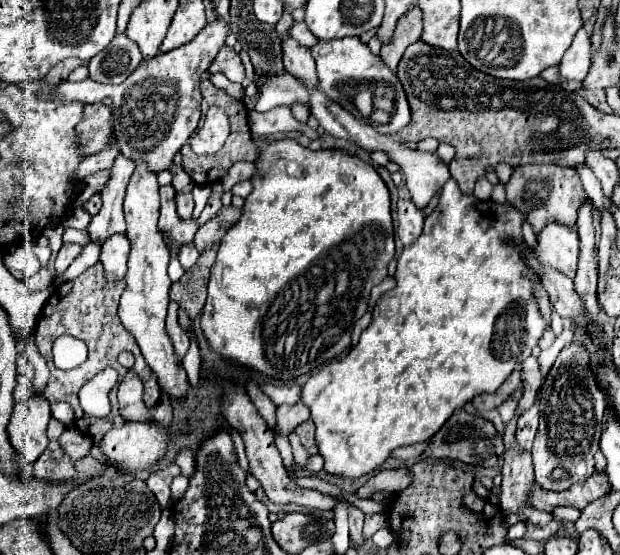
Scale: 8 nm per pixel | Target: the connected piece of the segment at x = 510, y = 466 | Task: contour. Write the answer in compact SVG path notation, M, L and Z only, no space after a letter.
M516 416L504 430L504 444L506 444L506 460L502 468L502 496L500 508L506 514L520 514L526 516L530 524L546 526L552 520L550 512L540 512L530 504L530 494L534 486L534 464L530 454L518 454L516 446Z

